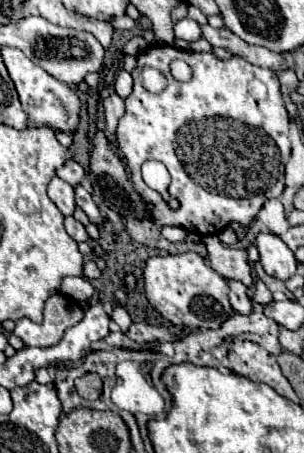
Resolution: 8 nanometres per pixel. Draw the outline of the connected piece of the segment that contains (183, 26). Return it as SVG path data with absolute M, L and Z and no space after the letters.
M183 18L181 22L175 24L175 38L179 38L179 40L195 42L195 40L199 40L201 36L203 36L201 26L199 26L195 20L191 20L191 18Z

